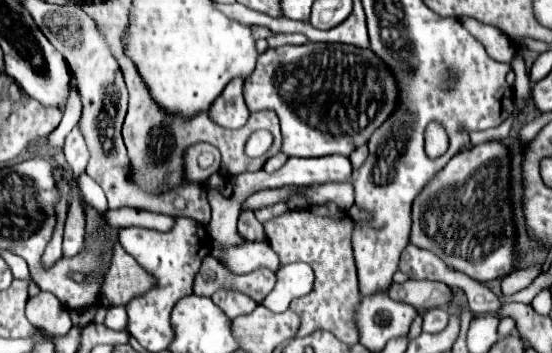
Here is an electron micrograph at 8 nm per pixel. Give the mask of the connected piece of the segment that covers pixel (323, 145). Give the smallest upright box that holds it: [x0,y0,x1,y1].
[245,44,401,156]

